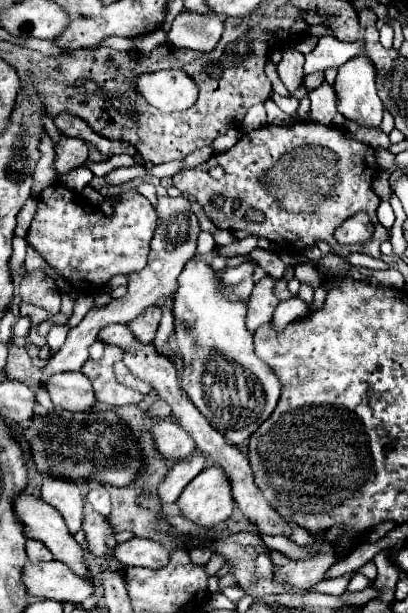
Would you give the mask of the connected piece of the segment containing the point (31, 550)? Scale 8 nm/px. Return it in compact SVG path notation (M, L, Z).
M26 539L26 553L28 553L28 559L32 563L42 563L42 561L52 561L52 553L38 541L34 539Z

